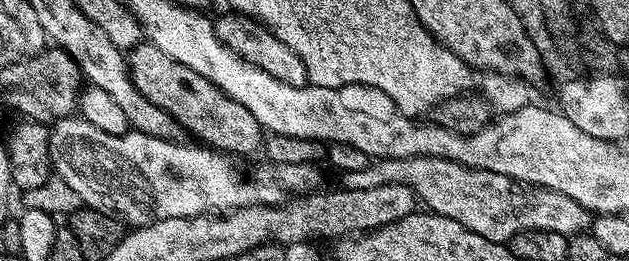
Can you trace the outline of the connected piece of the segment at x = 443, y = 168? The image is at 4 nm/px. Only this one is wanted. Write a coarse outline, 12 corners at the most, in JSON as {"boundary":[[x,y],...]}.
{"boundary":[[379,158],[341,189],[404,184],[484,240],[591,229],[570,196],[447,158]]}

